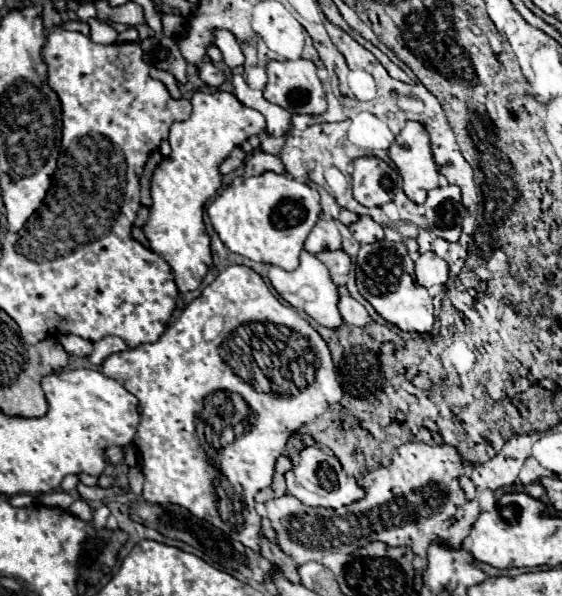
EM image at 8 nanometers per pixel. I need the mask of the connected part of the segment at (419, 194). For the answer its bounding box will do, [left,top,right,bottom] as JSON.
[388,122,440,204]

